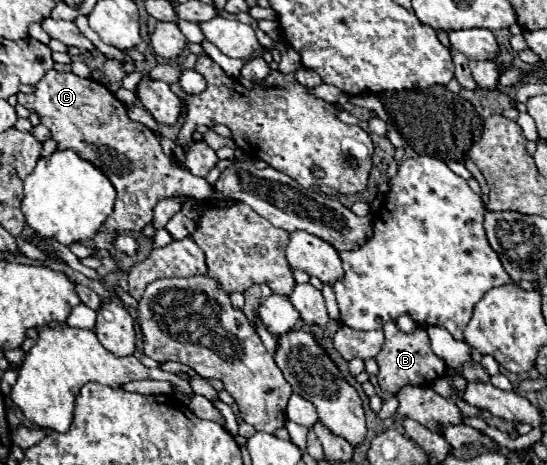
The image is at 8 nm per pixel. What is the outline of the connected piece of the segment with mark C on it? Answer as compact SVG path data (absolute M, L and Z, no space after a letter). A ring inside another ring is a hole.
M50 69L38 83L34 95L18 93L18 103L38 113L40 123L50 129L58 151L72 149L82 159L100 169L116 189L116 203L112 215L104 221L108 233L140 231L152 221L152 209L160 199L186 195L198 201L208 199L212 185L184 169L178 169L162 151L154 133L128 117L126 105L112 95L112 91L94 81L80 79L74 73L58 73Z

